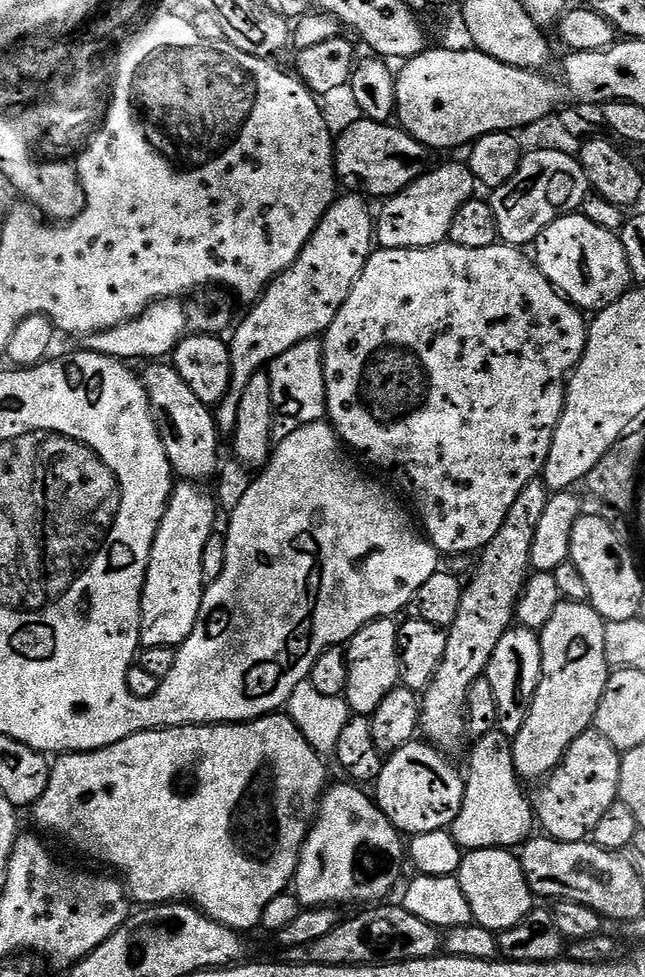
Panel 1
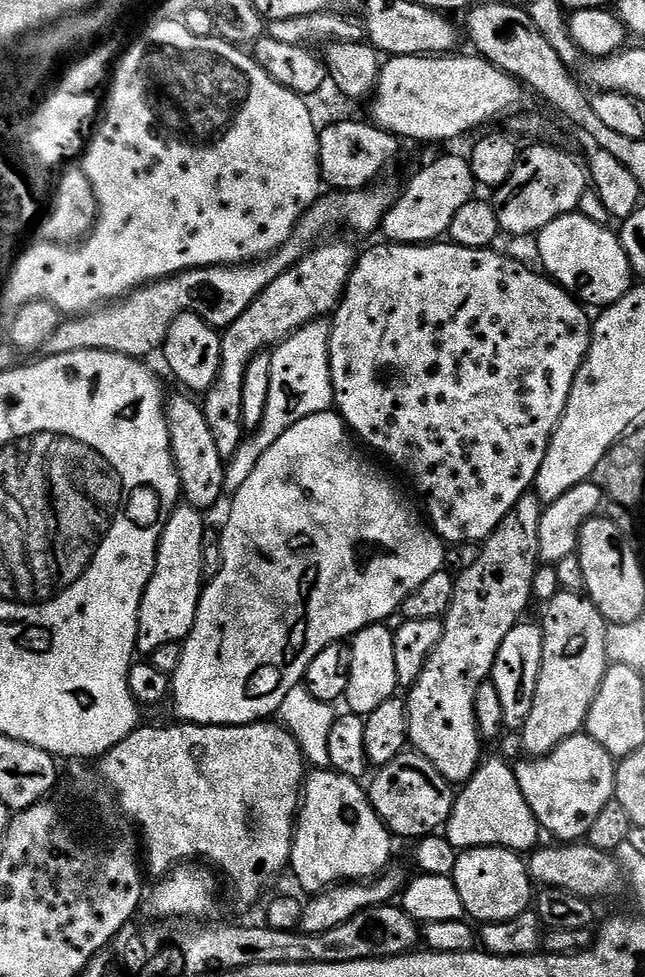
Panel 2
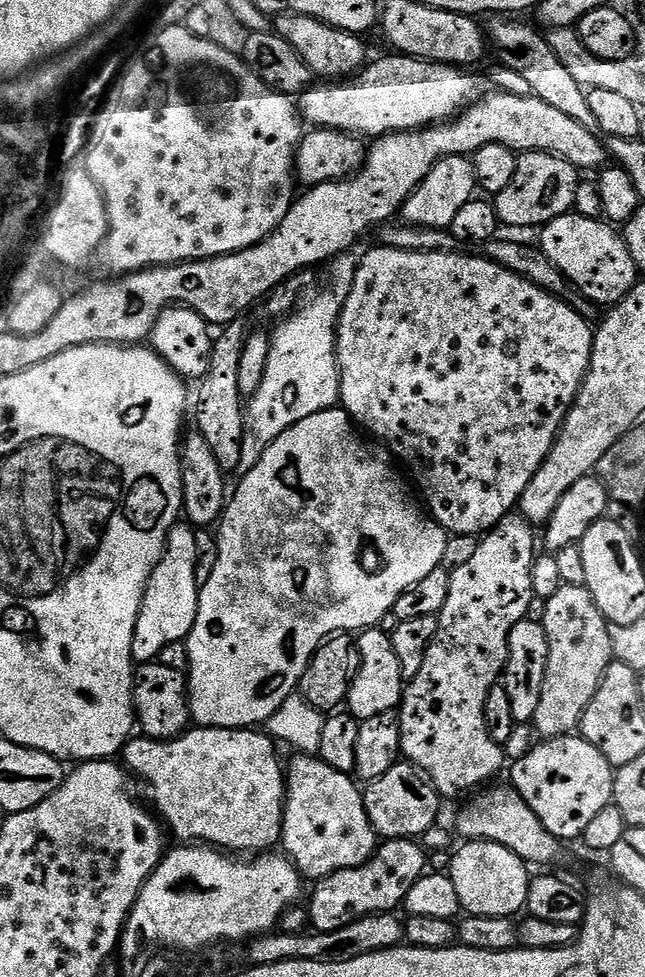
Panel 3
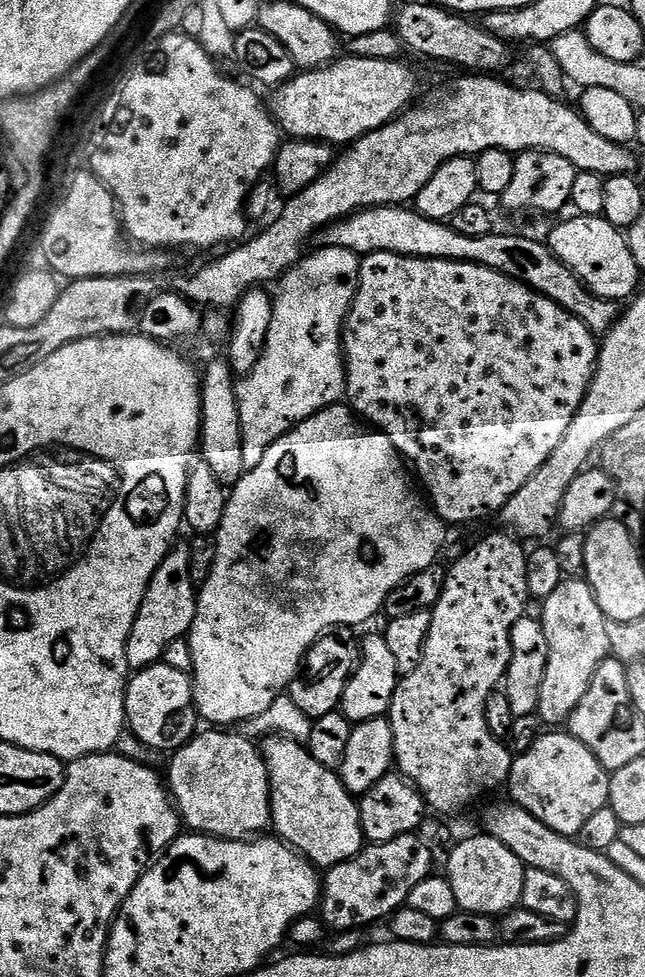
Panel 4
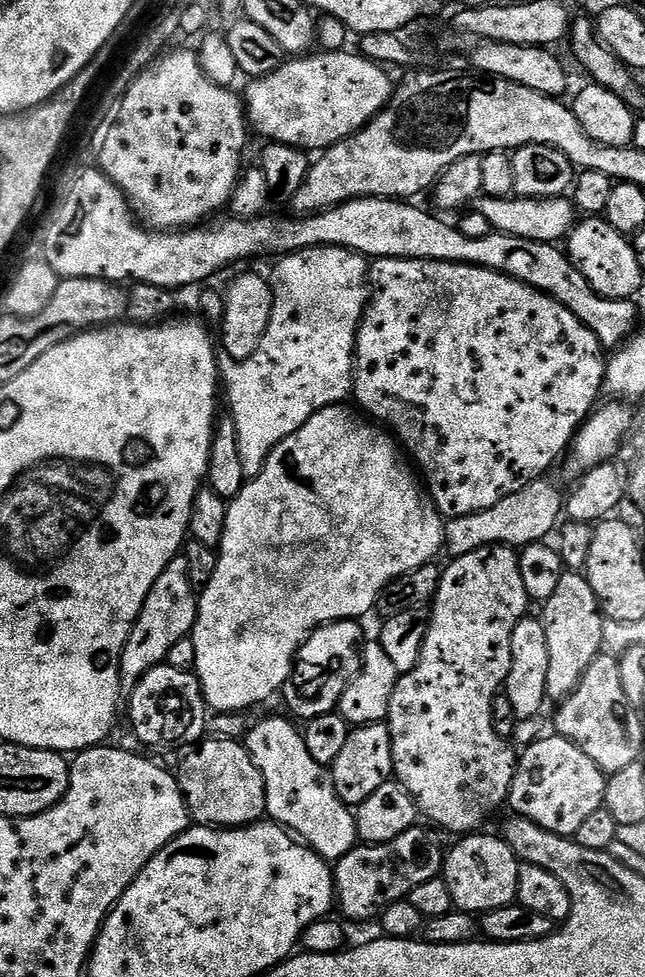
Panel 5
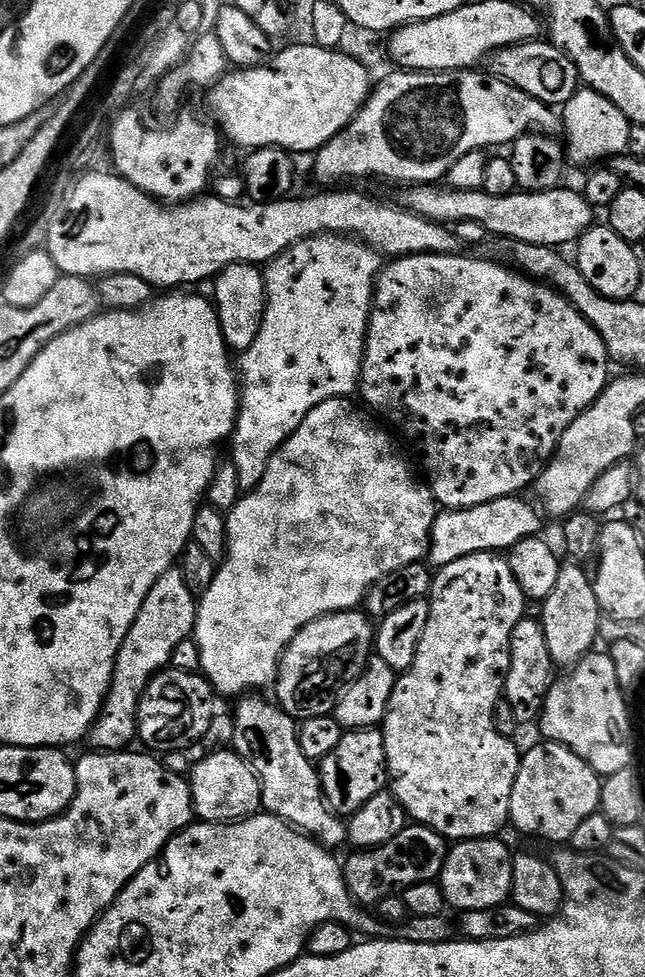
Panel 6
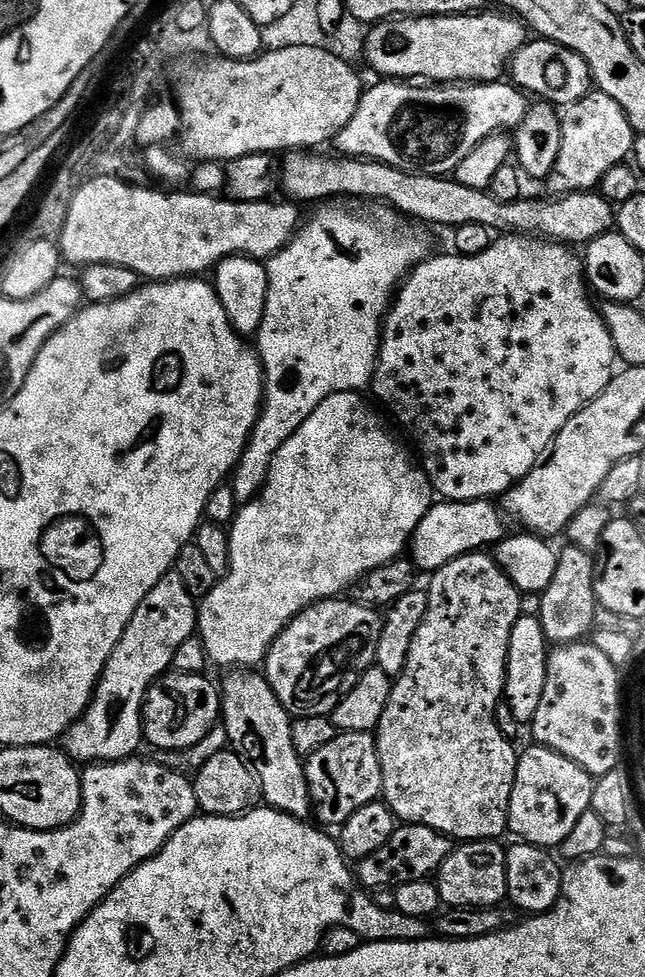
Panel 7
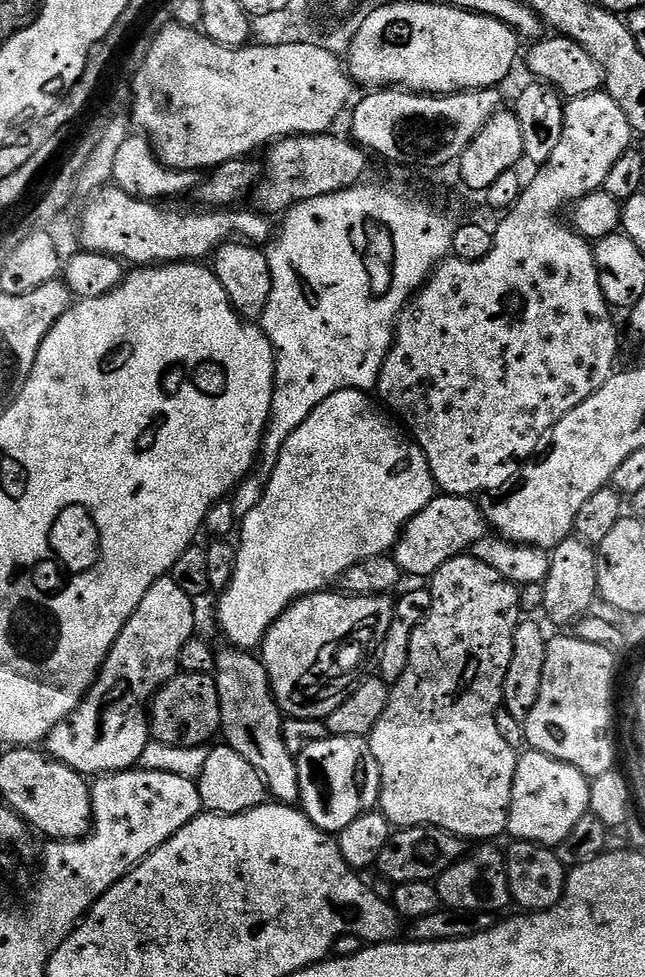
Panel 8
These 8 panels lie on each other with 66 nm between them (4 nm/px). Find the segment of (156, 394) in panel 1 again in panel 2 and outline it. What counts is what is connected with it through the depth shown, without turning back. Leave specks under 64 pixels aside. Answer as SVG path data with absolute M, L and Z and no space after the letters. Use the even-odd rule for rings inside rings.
M180 394L184 396L176 396L172 399L172 397L167 401L166 407L164 409L164 416L168 420L168 433L170 434L170 450L172 451L172 460L176 463L176 473L178 474L178 478L180 479L180 491L182 493L183 499L186 501L187 507L194 508L197 510L204 510L203 508L212 508L216 503L219 502L220 496L223 497L225 495L224 490L224 465L226 463L225 457L222 457L218 454L218 445L214 443L214 434L210 434L210 425L206 422L206 418L204 417L204 409L201 405L196 401L196 403L192 402L192 399L189 395Z

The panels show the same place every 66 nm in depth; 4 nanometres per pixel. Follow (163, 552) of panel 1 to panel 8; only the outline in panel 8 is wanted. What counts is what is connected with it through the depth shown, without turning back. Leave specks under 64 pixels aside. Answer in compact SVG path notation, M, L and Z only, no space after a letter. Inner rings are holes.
M171 578L159 580L150 586L148 596L142 598L138 610L134 610L132 619L126 622L124 635L117 638L116 647L108 655L106 666L100 669L98 682L93 684L92 691L85 694L83 705L65 723L54 726L50 737L53 760L69 764L81 774L111 774L125 771L126 766L139 765L140 750L148 745L150 739L150 716L145 705L149 703L150 694L155 693L158 686L163 685L166 678L181 667L182 646L197 635L196 608L192 604L195 604L193 597L188 596L186 590L182 590L178 582Z

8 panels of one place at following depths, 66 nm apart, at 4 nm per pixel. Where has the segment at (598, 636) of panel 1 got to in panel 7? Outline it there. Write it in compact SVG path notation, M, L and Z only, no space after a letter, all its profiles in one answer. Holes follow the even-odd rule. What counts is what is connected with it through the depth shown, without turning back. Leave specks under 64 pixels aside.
M571 546L565 549L565 552L561 551L557 555L556 569L550 586L539 597L538 615L542 622L542 630L546 638L556 646L583 641L593 631L597 623L595 622L596 612L598 613L596 591L594 590L596 566L593 557Z

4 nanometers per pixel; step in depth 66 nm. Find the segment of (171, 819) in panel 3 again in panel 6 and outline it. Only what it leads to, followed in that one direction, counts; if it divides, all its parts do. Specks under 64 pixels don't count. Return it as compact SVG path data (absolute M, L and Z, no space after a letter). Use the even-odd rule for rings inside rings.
M212 750L190 769L192 807L201 821L230 824L261 811L260 779L241 756L231 750Z

